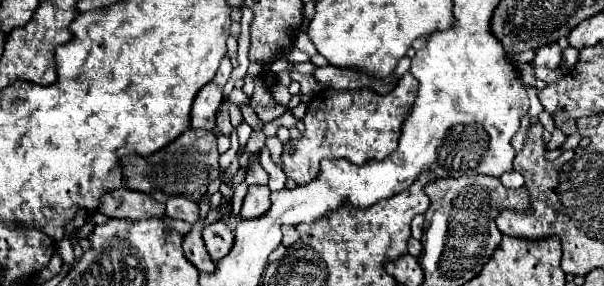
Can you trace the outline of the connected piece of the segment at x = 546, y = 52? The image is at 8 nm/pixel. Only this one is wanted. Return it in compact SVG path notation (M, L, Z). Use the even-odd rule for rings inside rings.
M549 44L537 50L537 56L533 60L535 66L545 66L545 68L559 68L561 66L561 50L557 44Z

